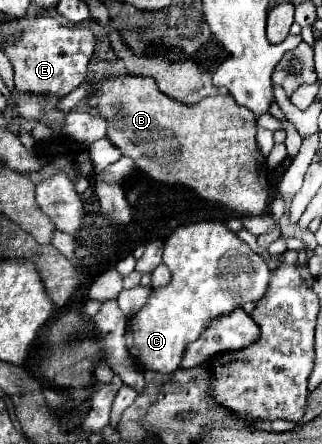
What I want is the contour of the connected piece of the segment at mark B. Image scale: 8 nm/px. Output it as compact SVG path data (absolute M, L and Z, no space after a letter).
M131 74L101 80L97 84L97 92L101 92L101 100L87 100L89 106L97 108L99 114L107 120L109 126L107 138L111 138L113 144L117 142L117 148L121 148L123 156L133 158L137 168L141 168L157 182L189 186L201 198L223 204L229 210L235 210L241 216L243 226L255 236L275 228L273 218L269 218L267 214L267 200L269 200L267 164L265 164L265 156L261 154L255 142L257 120L249 108L235 104L233 96L229 94L209 96L197 104L183 104L165 96L157 88L153 78L141 78Z

